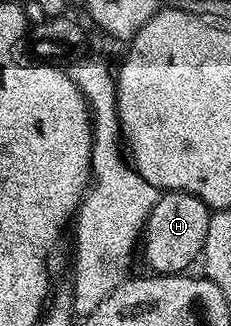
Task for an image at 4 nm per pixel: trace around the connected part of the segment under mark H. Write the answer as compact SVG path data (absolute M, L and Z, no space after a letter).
M162 192L152 214L148 214L144 229L146 264L154 274L182 274L190 263L202 255L212 209L200 198L187 192Z

